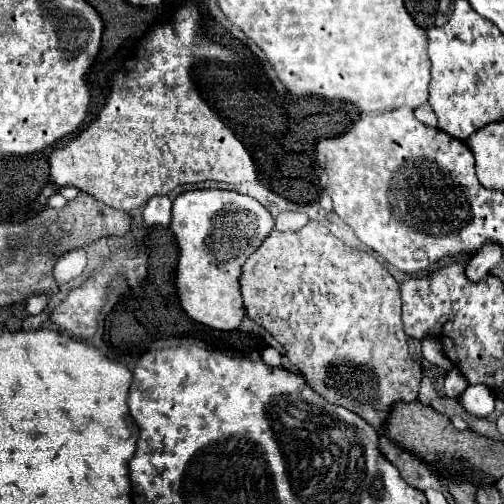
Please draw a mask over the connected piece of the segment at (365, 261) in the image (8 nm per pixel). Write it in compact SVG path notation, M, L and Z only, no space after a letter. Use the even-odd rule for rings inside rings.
M310 220L296 232L272 230L260 248L244 262L240 294L246 316L264 326L286 350L288 360L302 372L312 390L326 402L344 406L382 434L388 412L398 402L416 402L422 368L408 354L408 336L402 330L400 288L388 268L372 254L346 246L324 224Z

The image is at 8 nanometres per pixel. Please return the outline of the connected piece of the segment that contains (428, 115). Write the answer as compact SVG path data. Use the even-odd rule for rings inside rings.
M424 102L424 104L420 104L416 110L414 110L414 116L420 120L420 122L424 122L424 124L428 124L428 126L436 126L436 114L434 114L434 110L432 110L432 106L428 104L428 102Z

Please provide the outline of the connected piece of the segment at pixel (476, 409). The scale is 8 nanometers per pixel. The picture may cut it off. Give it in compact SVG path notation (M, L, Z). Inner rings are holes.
M468 386L460 396L458 402L464 406L468 414L476 414L478 418L486 418L494 412L496 398L488 386Z

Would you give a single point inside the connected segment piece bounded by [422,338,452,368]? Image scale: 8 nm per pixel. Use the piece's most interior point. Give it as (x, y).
(430, 348)

